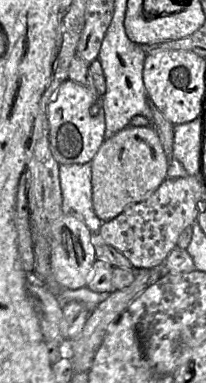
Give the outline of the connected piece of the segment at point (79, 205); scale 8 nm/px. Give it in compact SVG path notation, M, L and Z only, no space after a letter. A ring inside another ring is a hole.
M91 162L61 164L59 179L66 209L80 217L92 233L99 232L103 222L93 209Z

